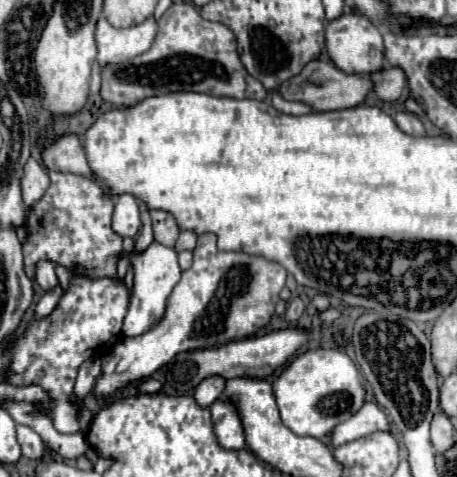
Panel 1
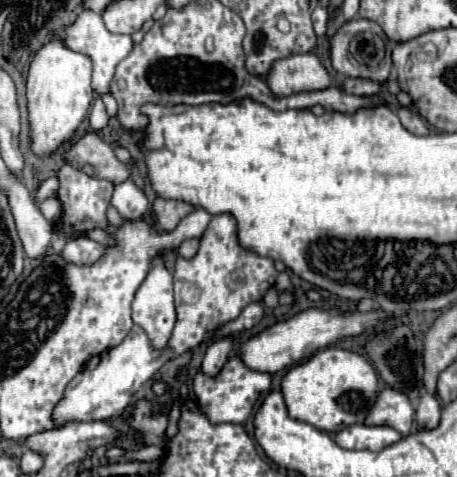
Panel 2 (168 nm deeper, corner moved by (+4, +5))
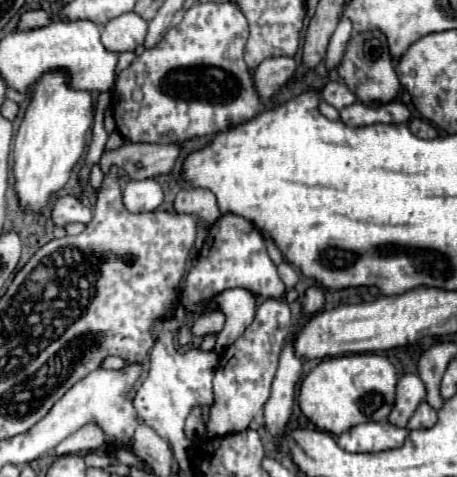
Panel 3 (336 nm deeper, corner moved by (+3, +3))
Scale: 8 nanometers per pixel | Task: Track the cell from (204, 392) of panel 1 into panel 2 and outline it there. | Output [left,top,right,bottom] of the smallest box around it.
[202,337,232,377]

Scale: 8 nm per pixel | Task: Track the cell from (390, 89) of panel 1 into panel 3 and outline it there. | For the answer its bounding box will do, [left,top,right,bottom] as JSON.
[321,81,357,109]

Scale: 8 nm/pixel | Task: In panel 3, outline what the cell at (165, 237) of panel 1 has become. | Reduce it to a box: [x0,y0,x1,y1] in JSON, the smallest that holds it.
[175,187,221,223]

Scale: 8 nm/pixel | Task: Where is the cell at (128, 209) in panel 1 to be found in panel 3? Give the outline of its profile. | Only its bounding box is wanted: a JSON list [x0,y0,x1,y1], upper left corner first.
[123,179,163,211]

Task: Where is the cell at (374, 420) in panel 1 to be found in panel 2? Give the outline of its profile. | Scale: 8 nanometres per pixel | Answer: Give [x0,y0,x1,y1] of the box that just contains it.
[364,389,414,437]

